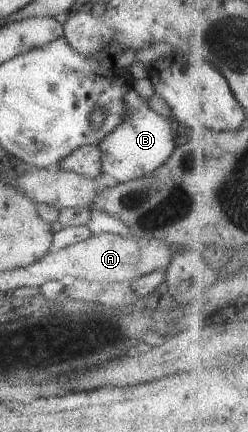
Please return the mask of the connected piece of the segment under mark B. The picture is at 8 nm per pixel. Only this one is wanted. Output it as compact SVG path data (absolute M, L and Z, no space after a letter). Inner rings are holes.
M129 90L121 97L125 116L98 143L101 151L101 171L114 177L117 182L139 178L151 172L172 153L182 133L175 124L148 107L134 91Z

